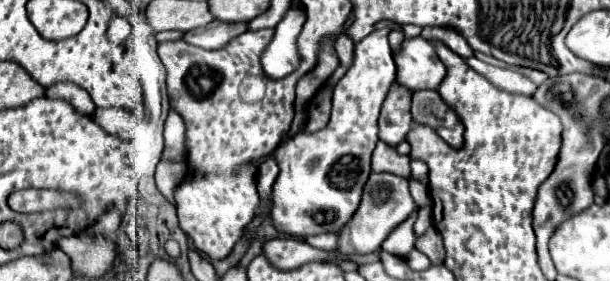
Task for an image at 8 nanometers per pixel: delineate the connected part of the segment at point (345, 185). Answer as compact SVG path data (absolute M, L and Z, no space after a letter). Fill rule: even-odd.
M390 28L376 30L354 46L354 62L332 92L332 118L324 130L318 130L314 134L300 132L294 138L282 142L276 148L276 154L270 152L268 156L254 162L258 166L272 156L272 158L276 158L276 162L280 166L280 176L276 178L274 188L272 188L274 208L270 214L274 226L280 232L286 232L286 234L292 234L298 238L306 238L310 234L322 234L322 232L338 234L350 222L350 218L354 216L354 210L358 210L358 202L362 198L364 184L370 176L370 156L378 142L380 106L382 106L392 82L396 80L396 64L394 64L392 50L388 44L388 34L390 34Z

